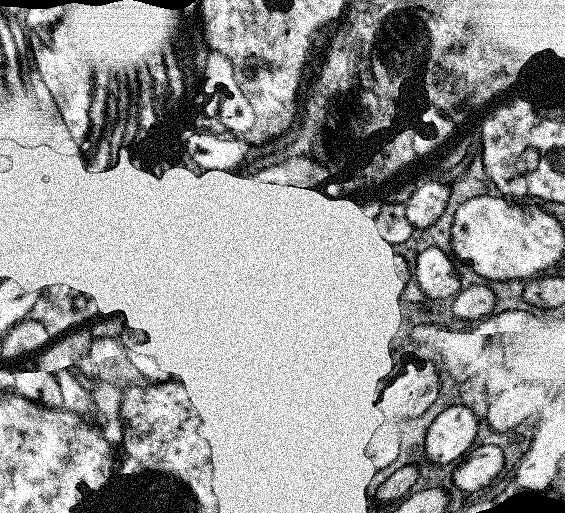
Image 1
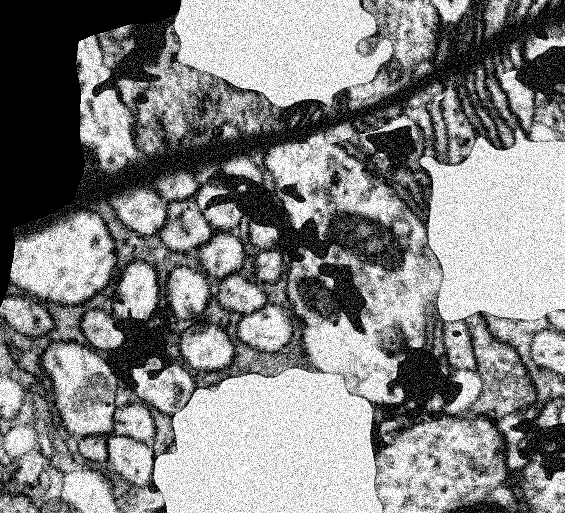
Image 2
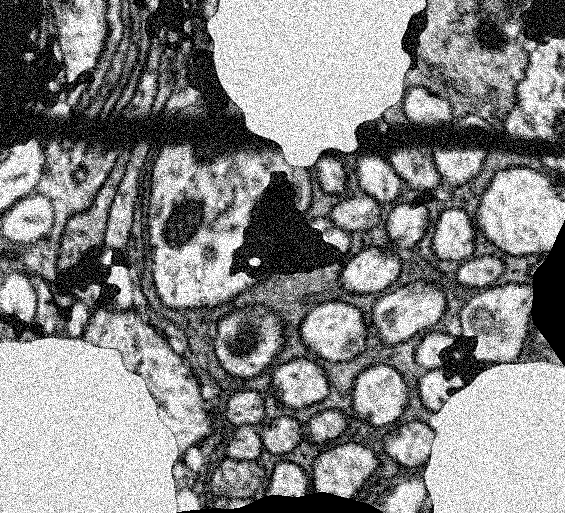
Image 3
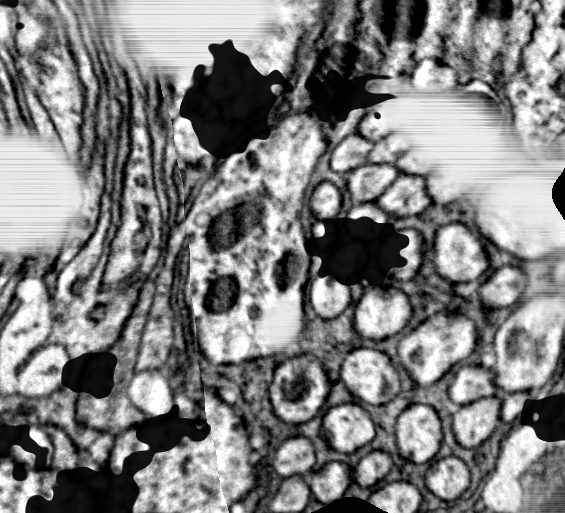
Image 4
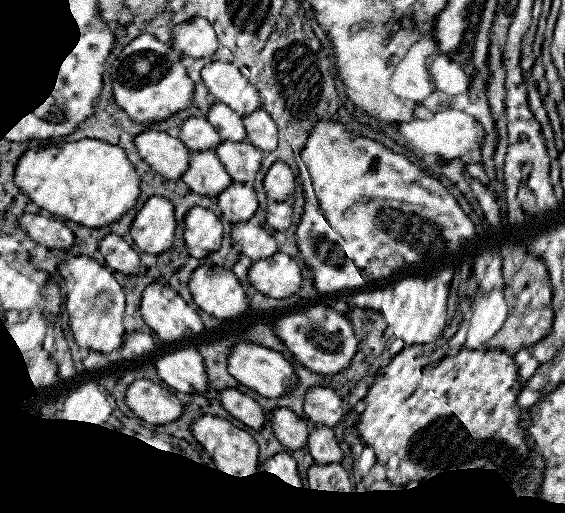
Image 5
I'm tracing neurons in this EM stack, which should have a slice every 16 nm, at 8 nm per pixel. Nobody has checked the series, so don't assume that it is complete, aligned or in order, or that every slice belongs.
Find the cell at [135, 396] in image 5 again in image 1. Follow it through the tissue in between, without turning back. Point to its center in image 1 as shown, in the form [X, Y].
[480, 467]

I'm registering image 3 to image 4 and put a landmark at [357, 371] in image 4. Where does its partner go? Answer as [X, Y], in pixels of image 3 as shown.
[319, 325]

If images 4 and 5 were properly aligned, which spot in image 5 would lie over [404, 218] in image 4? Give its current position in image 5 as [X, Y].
[203, 196]

